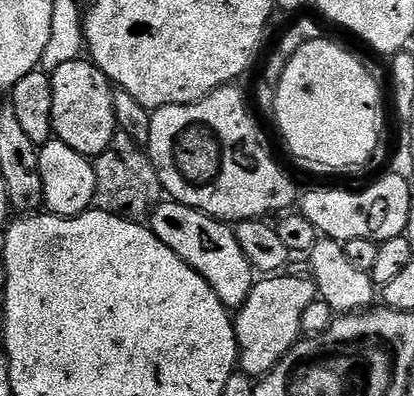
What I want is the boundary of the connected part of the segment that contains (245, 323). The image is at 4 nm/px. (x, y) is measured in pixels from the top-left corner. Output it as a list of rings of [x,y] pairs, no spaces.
[[[267,276],[256,281],[233,318],[235,339],[239,345],[239,366],[242,373],[250,374],[255,380],[270,372],[300,341],[303,334],[301,316],[305,316],[305,308],[317,300],[315,284],[310,277],[283,277],[287,276]]]

